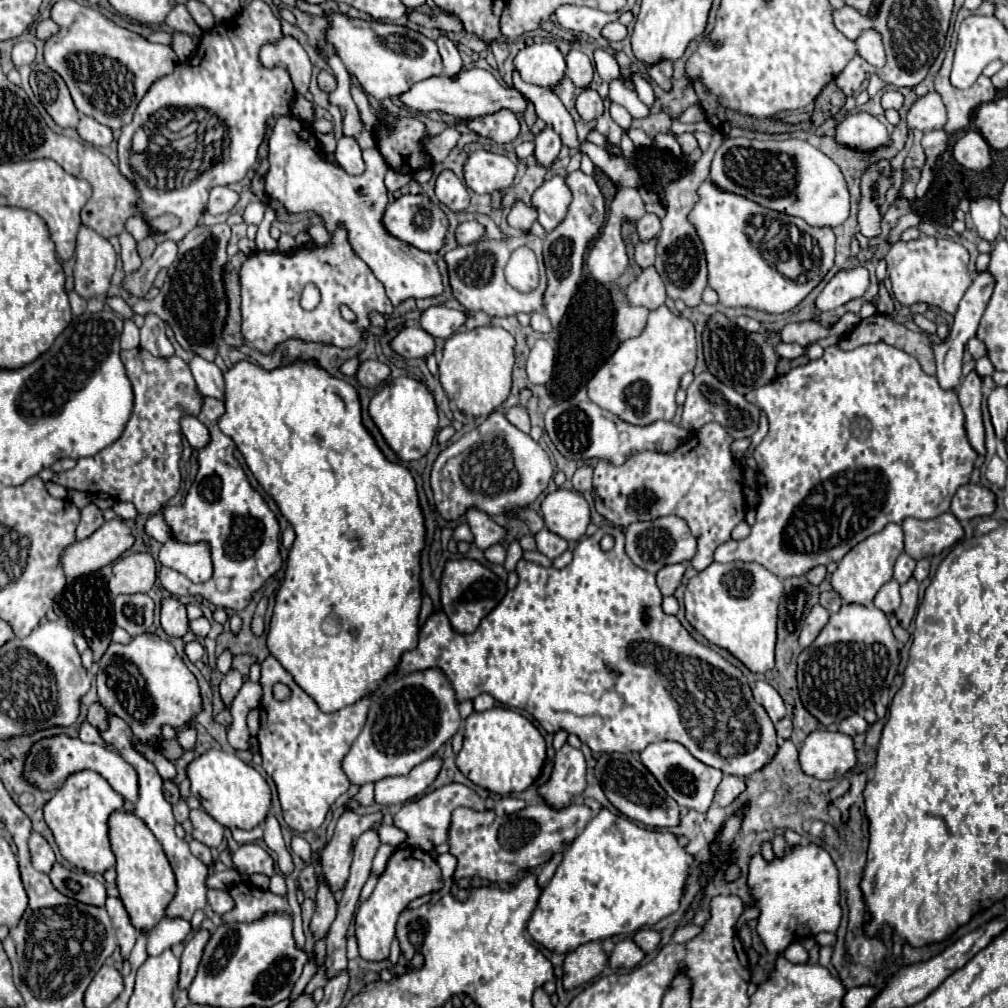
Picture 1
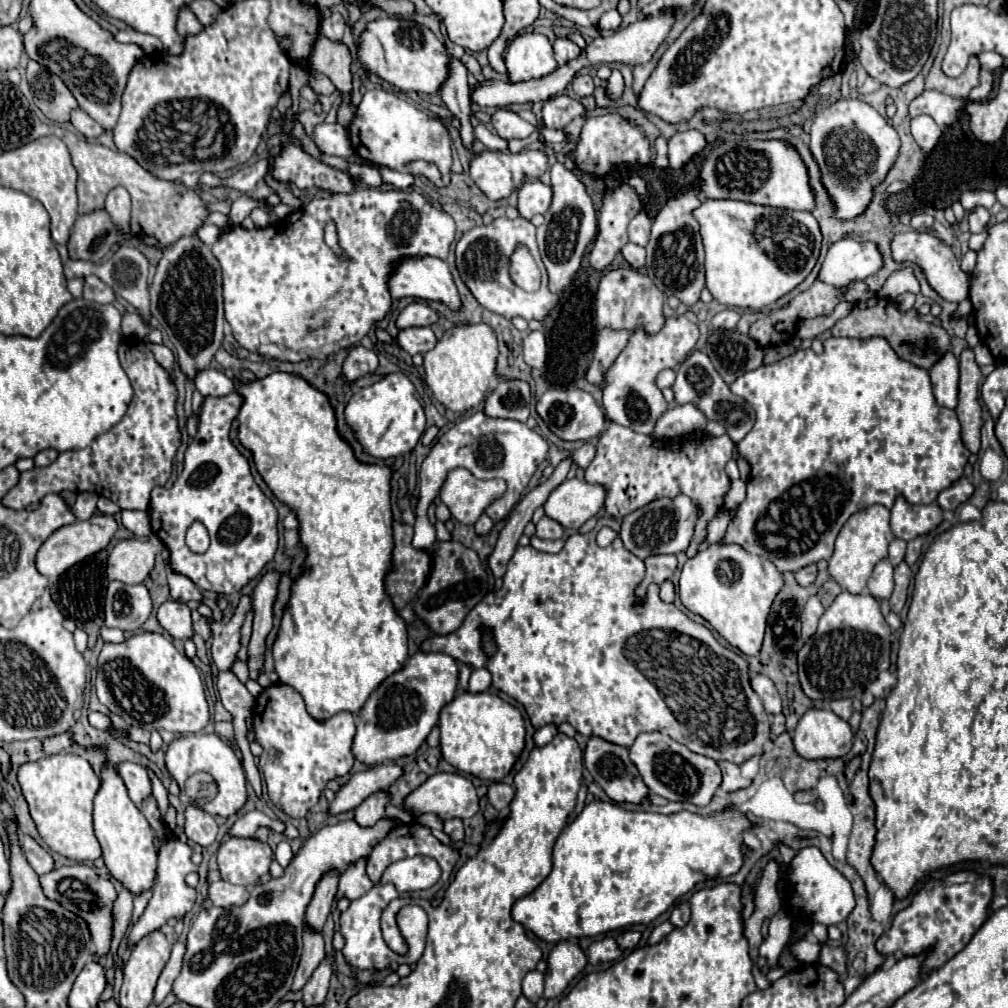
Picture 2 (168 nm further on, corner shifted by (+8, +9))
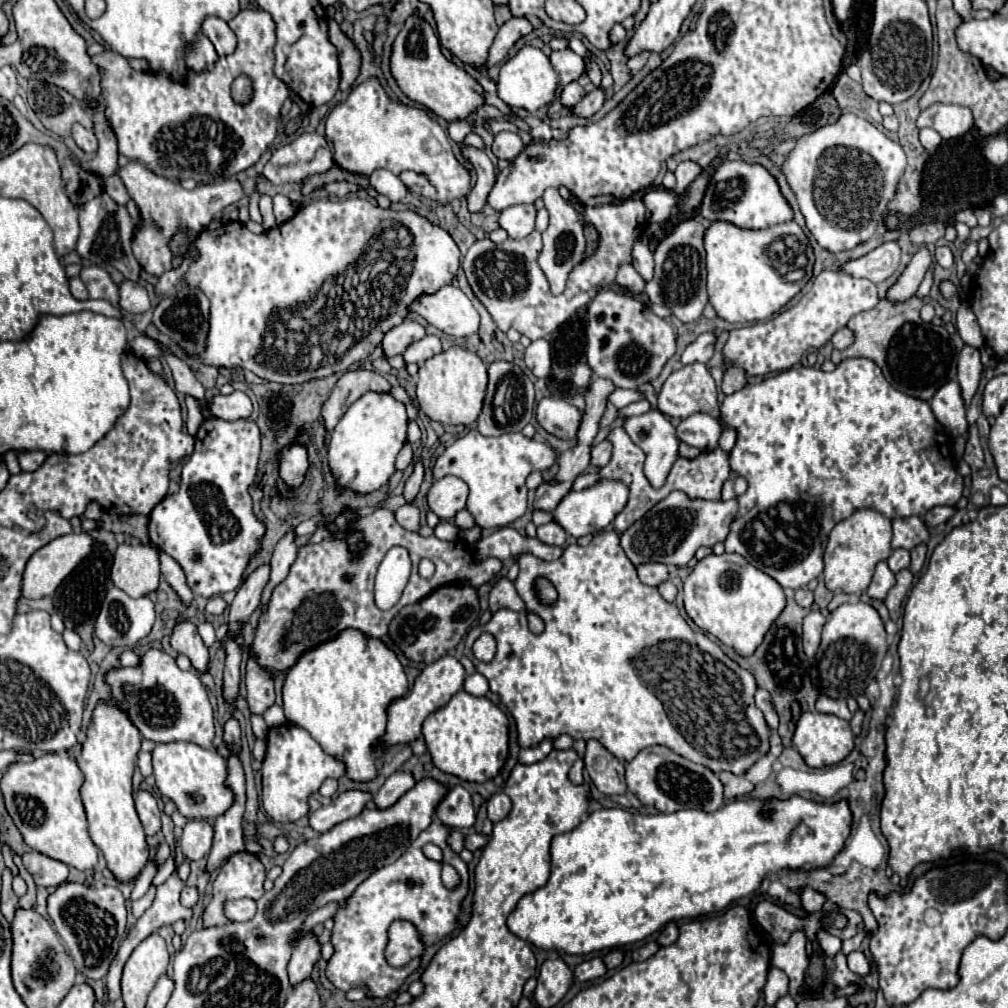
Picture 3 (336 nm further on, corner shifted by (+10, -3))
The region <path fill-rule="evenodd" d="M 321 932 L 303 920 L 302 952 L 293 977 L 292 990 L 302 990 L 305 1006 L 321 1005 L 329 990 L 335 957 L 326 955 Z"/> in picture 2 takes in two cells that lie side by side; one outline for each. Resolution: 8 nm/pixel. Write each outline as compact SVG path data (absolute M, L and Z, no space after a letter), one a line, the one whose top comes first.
M303 920L303 946L300 962L293 977L292 990L301 990L304 984L308 982L308 978L314 973L318 964L320 964L320 961L322 961L322 958L326 956L322 937L321 932L312 929L307 921Z
M332 955L324 956L314 973L308 978L308 982L301 989L306 1007L310 1005L321 1005L325 1002L329 983L333 976L332 963L335 963L334 958Z

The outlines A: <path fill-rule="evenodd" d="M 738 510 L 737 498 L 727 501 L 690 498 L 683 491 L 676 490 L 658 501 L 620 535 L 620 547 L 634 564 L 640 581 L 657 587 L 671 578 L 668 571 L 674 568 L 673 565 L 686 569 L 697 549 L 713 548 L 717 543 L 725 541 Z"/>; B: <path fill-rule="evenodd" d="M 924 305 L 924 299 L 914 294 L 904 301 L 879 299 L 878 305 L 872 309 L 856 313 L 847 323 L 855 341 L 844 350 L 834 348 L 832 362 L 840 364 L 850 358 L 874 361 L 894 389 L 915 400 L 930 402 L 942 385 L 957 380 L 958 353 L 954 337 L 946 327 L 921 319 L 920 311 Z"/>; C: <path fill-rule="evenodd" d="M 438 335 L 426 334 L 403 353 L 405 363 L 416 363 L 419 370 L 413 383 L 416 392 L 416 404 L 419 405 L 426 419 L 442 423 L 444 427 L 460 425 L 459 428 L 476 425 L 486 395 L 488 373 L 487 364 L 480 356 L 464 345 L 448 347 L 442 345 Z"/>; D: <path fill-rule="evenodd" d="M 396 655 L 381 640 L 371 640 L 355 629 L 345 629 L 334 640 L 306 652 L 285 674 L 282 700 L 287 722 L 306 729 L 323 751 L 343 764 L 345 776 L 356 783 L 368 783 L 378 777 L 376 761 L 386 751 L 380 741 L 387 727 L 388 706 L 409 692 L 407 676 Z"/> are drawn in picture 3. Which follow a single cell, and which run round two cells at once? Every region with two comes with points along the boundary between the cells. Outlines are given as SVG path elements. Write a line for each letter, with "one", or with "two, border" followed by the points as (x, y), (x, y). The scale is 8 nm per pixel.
A: two, border (635, 566), (641, 562), (653, 561), (661, 562), (671, 567)
B: one
C: two, border (444, 347), (431, 356), (418, 365)
D: one

